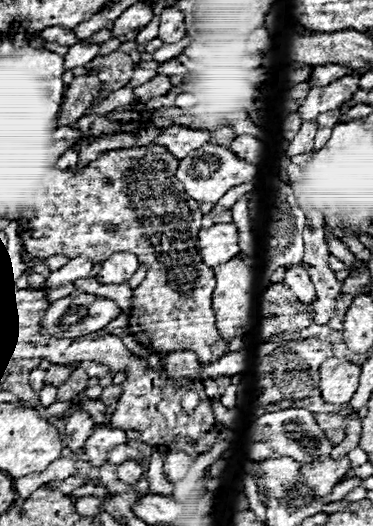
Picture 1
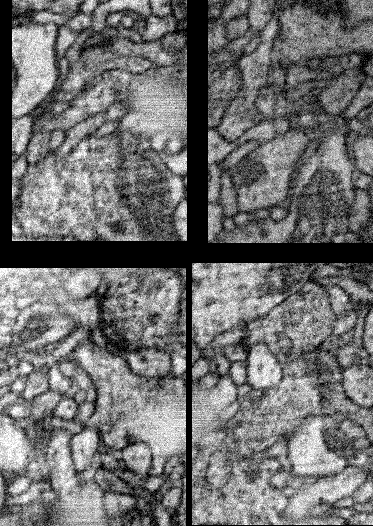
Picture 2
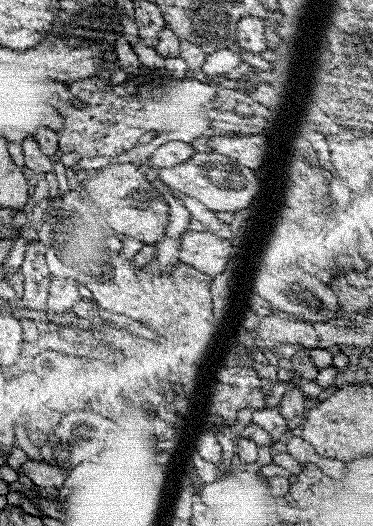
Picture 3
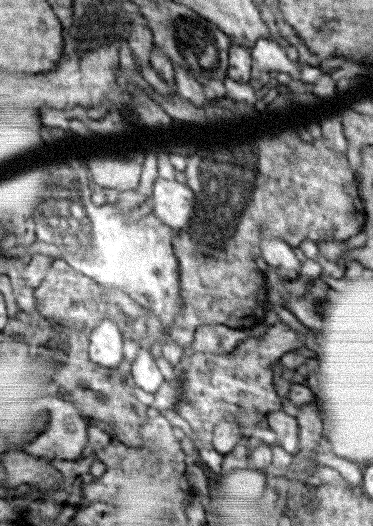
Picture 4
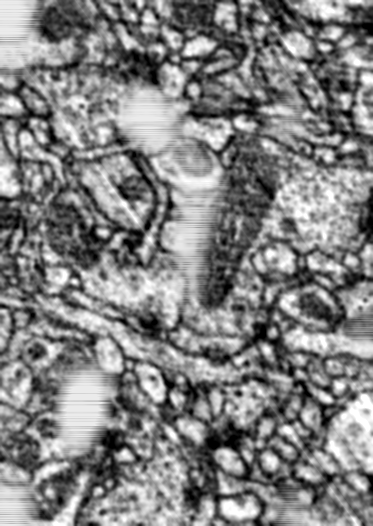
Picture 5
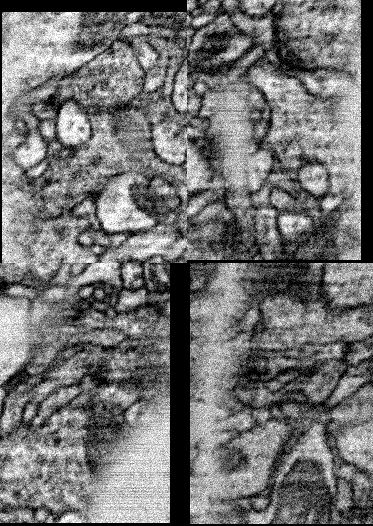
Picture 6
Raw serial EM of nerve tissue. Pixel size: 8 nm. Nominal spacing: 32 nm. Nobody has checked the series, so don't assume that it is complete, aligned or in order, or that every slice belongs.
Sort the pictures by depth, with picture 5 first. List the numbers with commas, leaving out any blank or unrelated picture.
5, 3, 1, 4, 6, 2

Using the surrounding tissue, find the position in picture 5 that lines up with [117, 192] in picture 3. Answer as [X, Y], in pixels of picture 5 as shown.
[113, 183]

